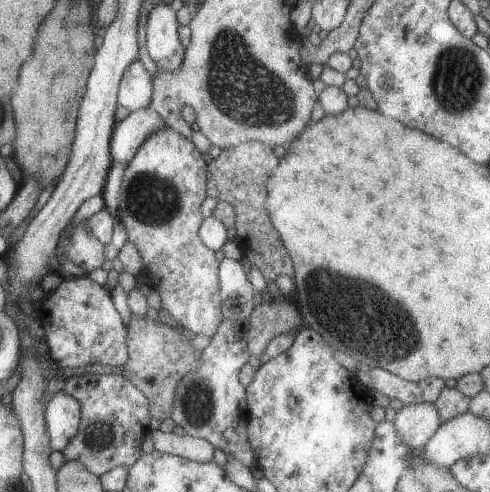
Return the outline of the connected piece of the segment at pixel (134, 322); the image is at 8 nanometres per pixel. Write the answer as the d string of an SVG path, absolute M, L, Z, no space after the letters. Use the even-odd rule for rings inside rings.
M131 315L126 327L128 358L123 366L122 377L129 380L145 396L152 419L161 422L170 418L175 386L187 372L193 371L198 365L196 360L200 352L193 350L190 344L193 336L181 326L175 329L168 328L159 320L154 322L147 316L135 317Z

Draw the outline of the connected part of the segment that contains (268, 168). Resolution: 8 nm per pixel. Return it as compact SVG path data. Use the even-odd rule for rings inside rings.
M256 141L245 142L237 147L221 150L215 160L206 165L207 197L224 201L233 206L235 212L235 243L242 257L255 267L265 281L274 281L279 276L293 279L294 269L279 234L274 230L265 208L266 181L275 173L279 158L271 148Z

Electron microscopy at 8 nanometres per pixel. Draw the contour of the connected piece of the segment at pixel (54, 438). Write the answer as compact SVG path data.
M59 391L44 405L44 426L51 451L65 449L76 434L80 422L80 407L74 397Z

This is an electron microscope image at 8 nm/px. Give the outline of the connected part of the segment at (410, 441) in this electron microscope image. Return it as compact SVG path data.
M431 403L403 405L392 421L396 438L411 450L425 444L440 424Z

